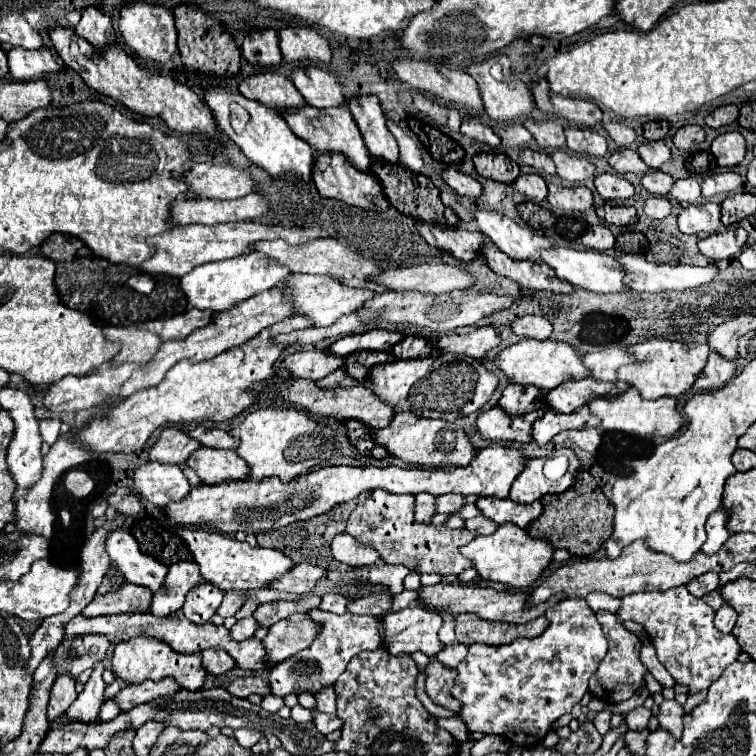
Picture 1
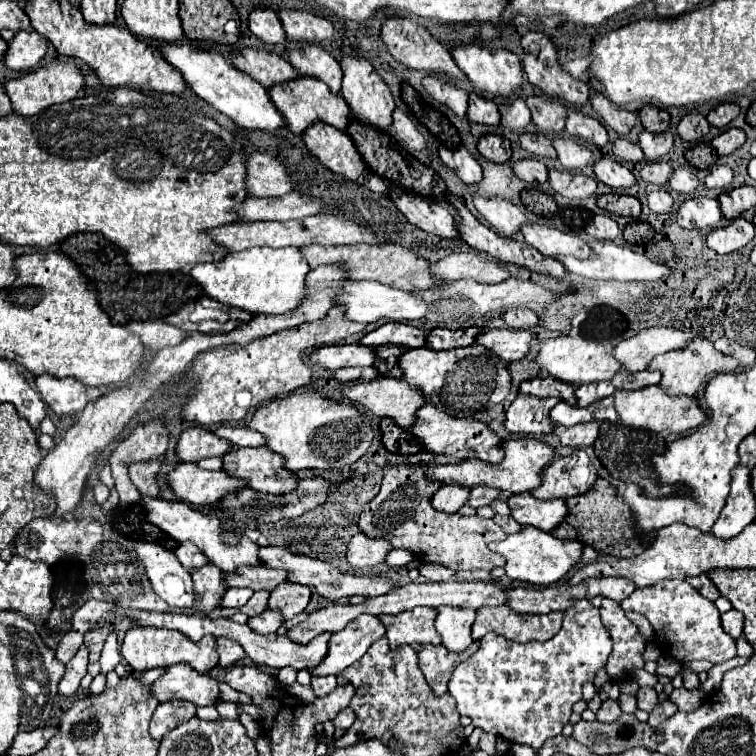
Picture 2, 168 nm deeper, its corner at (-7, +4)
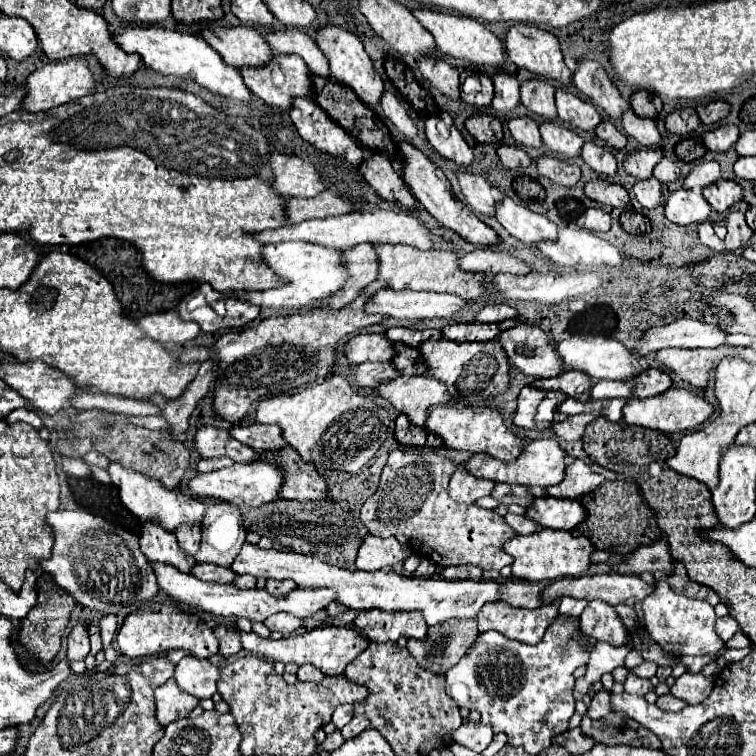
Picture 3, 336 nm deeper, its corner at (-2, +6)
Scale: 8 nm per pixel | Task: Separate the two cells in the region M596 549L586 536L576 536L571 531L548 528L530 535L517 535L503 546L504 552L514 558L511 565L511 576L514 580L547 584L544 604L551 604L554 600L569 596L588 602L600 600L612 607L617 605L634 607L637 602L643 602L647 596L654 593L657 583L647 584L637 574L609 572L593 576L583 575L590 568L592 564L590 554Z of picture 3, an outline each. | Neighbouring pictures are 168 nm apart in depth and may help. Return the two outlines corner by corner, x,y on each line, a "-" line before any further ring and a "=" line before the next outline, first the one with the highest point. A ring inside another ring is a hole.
548,528
530,535
517,535
503,546
504,552
514,558
511,565
511,576
514,580
545,584
565,577
583,575
590,568
590,554
596,549
586,536
576,536
571,531
=
618,572
594,574
593,576
565,577
547,584
544,593
544,604
551,604
554,600
559,600
563,596
569,596
569,598
587,600
588,602
600,600
612,607
617,605
634,607
637,602
643,602
647,596
654,593
656,585
657,583
647,584
640,575
621,574

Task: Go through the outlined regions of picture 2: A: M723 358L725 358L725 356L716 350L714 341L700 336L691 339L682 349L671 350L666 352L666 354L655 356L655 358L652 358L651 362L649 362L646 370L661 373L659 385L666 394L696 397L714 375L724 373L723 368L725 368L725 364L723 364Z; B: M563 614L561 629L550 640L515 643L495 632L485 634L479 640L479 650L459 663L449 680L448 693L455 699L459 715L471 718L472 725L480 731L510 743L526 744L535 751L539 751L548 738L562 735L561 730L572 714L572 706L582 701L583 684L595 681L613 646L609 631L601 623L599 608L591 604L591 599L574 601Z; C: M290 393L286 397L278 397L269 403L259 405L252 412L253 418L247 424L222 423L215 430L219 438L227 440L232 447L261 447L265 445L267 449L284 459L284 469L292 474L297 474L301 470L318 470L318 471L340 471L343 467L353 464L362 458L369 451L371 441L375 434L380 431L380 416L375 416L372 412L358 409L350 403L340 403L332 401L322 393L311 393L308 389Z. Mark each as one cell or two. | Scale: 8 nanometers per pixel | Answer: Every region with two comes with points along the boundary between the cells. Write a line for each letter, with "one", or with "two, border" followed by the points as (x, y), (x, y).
A: one
B: one
C: two, border (247, 424), (263, 437), (264, 444)

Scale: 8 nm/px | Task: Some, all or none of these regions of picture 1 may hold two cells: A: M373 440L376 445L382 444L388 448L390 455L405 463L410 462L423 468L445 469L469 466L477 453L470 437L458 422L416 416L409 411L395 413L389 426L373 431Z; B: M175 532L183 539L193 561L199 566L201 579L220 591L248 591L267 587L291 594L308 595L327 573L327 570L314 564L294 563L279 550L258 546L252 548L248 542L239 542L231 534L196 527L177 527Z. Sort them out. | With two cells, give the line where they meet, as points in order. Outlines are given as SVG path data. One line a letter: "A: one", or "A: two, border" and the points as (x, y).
A: one
B: two, border (295, 563), (282, 576), (266, 586)

